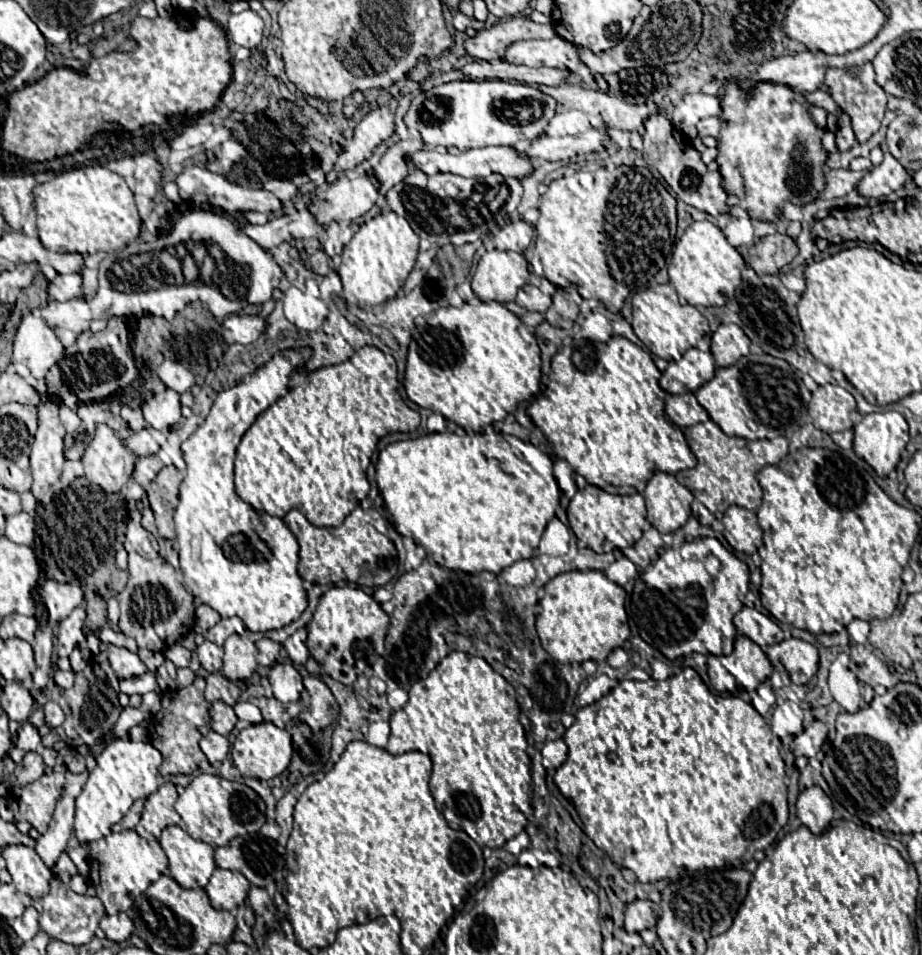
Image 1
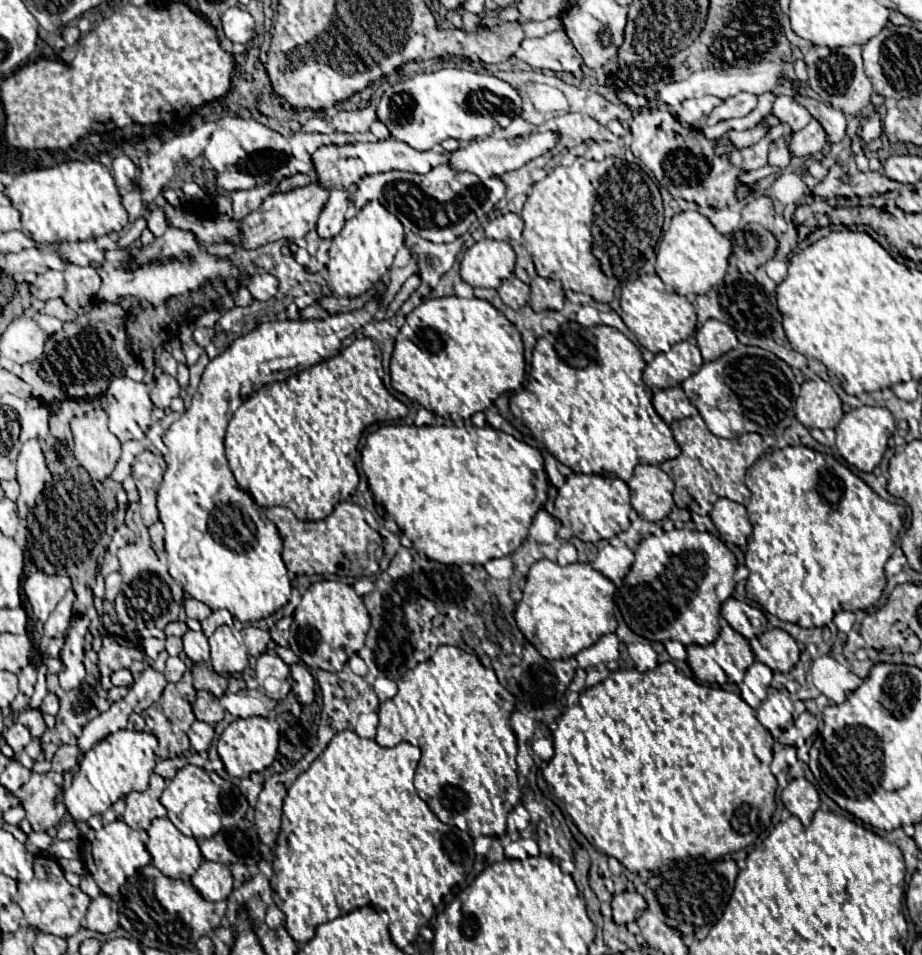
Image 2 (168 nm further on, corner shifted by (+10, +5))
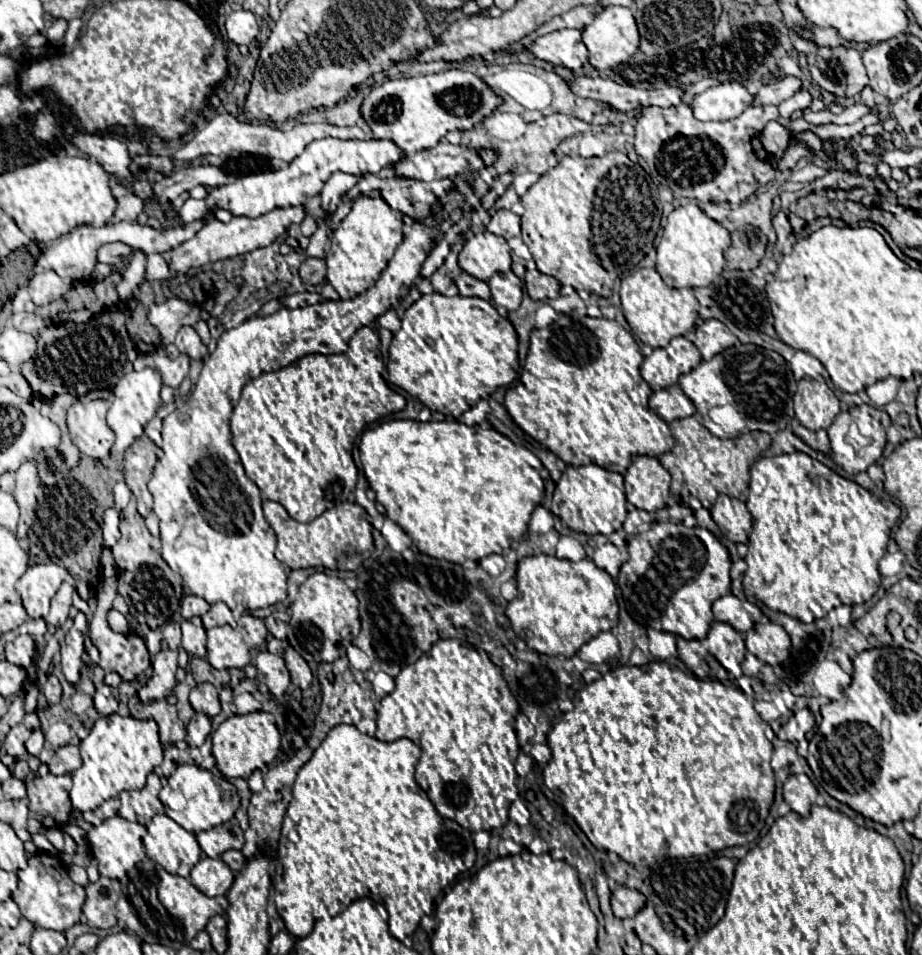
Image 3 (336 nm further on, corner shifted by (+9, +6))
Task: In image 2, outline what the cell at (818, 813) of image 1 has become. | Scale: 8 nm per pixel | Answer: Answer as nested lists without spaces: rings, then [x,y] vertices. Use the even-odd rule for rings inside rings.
[[[792,779],[782,791],[784,807],[802,821],[804,827],[810,825],[814,811],[820,807],[820,797],[816,787],[806,779]]]

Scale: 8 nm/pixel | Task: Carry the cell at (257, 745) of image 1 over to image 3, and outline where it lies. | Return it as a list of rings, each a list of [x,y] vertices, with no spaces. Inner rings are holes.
[[[251,712],[245,716],[227,718],[213,734],[213,756],[217,768],[225,778],[249,778],[253,770],[259,770],[275,760],[279,752],[279,730],[275,718],[267,712]]]

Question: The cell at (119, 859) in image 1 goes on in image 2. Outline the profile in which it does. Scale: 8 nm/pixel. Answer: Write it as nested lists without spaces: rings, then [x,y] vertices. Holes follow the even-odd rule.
[[[116,819],[108,825],[104,825],[102,829],[98,829],[94,833],[92,841],[84,841],[84,865],[86,869],[92,873],[92,877],[96,879],[98,887],[102,893],[106,895],[116,895],[118,889],[124,885],[124,879],[132,877],[140,867],[148,865],[152,861],[150,853],[146,851],[146,847],[140,839],[140,833],[136,829],[130,829],[124,821]]]

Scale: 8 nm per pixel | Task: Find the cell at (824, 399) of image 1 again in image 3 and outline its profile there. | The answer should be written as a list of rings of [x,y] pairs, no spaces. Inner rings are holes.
[[[799,380],[799,392],[795,394],[795,418],[809,430],[829,428],[837,418],[839,400],[825,382]]]

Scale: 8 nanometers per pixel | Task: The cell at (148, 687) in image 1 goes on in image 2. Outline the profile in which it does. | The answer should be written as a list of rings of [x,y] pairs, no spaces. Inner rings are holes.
[[[120,669],[116,673],[112,673],[112,685],[120,685],[120,687],[130,687],[134,683],[132,673],[128,669]]]

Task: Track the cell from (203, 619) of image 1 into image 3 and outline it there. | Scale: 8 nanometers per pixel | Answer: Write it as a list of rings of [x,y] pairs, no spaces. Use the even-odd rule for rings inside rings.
[[[185,596],[181,600],[181,614],[187,620],[193,616],[203,616],[207,610],[209,610],[209,604],[199,596]]]

